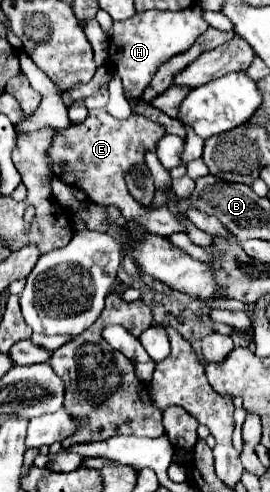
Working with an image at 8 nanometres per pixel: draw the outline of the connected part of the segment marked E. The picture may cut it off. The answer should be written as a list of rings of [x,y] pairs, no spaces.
[[[105,109],[89,111],[83,123],[71,123],[63,131],[55,131],[53,143],[47,151],[53,175],[67,185],[81,189],[97,205],[117,205],[125,221],[137,221],[145,231],[169,237],[175,231],[183,231],[167,207],[149,209],[133,199],[125,185],[125,173],[139,163],[145,163],[145,153],[157,151],[157,141],[165,135],[165,127],[153,123],[147,117],[131,115],[121,121],[109,115]]]

